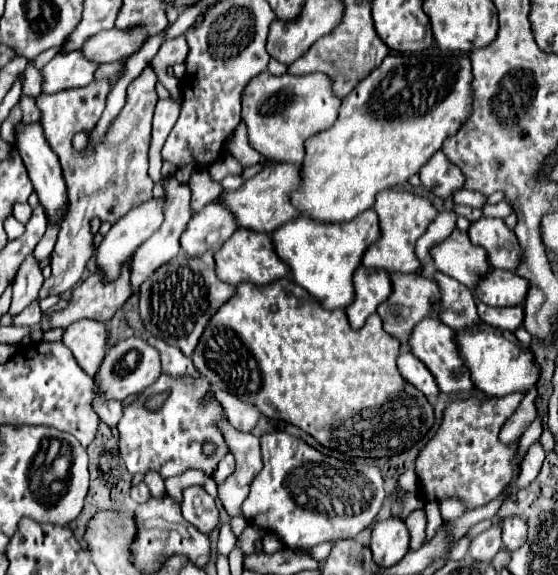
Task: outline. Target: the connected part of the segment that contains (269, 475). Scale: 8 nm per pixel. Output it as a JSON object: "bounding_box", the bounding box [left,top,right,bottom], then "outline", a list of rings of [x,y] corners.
{"bounding_box":[243,432,385,548],"outline":[[[287,432],[261,436],[261,454],[263,470],[251,482],[243,514],[247,522],[277,532],[289,548],[313,548],[327,540],[355,538],[373,524],[383,506],[385,482],[373,464],[339,462]]]}

